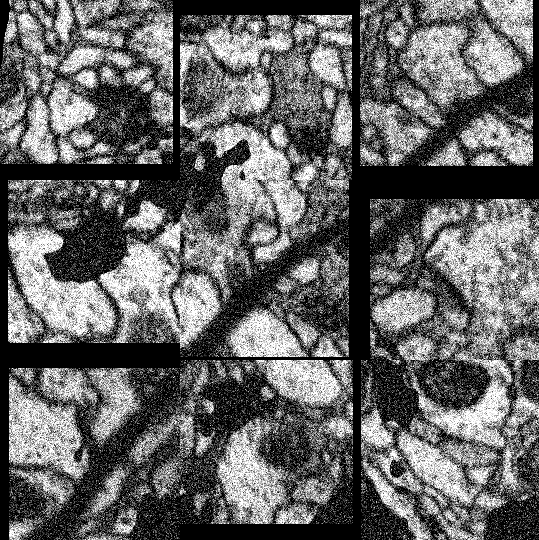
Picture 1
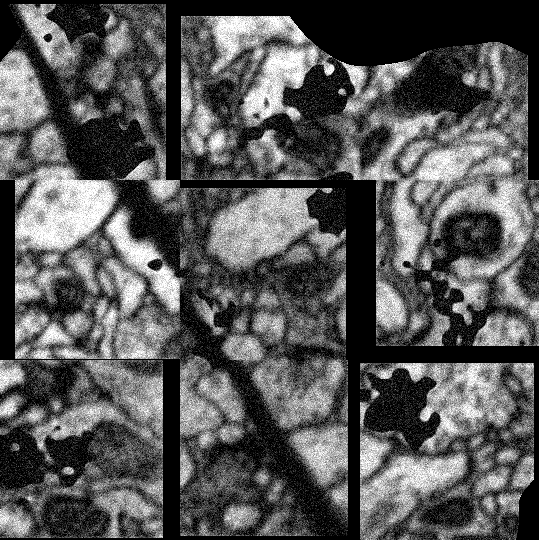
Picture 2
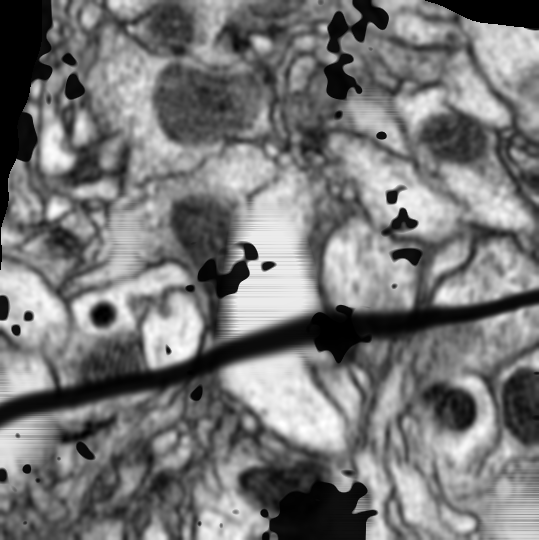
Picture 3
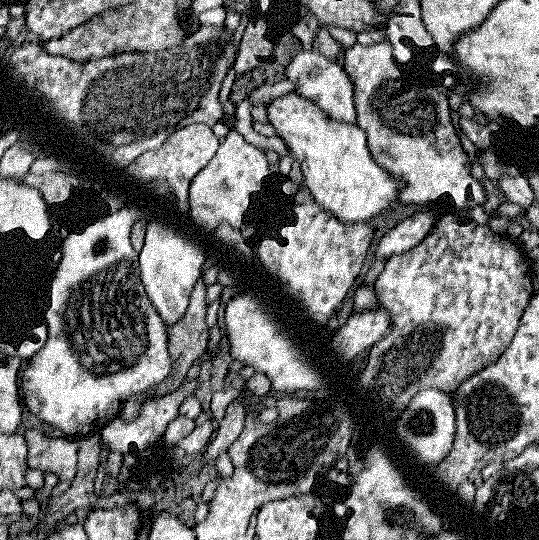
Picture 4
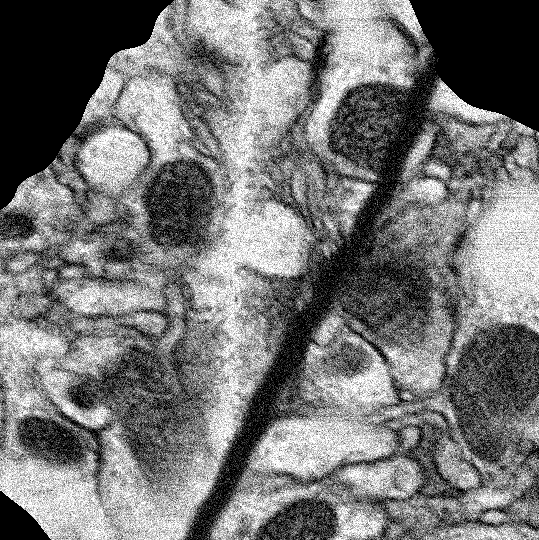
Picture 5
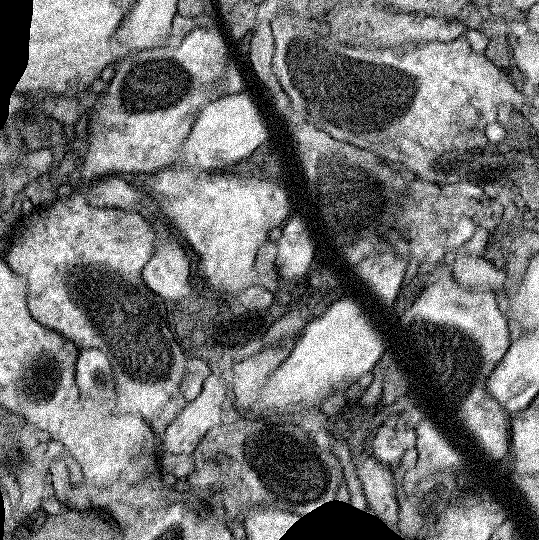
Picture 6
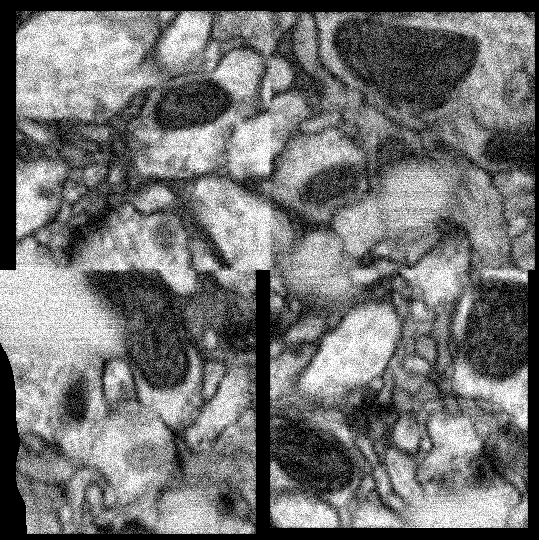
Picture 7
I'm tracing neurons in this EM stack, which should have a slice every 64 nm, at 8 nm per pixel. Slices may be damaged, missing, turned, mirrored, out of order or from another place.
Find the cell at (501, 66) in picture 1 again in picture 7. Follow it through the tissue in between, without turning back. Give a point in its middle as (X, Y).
(183, 37)

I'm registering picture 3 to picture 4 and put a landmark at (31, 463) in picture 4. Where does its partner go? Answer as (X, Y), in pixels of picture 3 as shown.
(26, 459)

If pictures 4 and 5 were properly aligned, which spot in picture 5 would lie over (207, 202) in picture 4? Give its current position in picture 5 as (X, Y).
(346, 342)

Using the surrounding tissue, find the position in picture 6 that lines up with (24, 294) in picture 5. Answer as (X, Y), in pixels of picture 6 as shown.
(141, 482)

